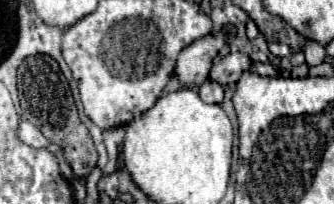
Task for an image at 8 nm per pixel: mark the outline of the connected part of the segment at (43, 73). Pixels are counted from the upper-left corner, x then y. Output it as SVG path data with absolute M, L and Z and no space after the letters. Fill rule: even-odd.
M47 54L27 56L17 70L17 88L19 88L23 118L33 122L37 128L41 128L45 138L61 146L67 162L71 164L73 172L79 178L87 176L97 164L97 150L95 150L95 144L91 140L87 126L83 126L79 120L71 88L63 72L59 70L59 64Z

